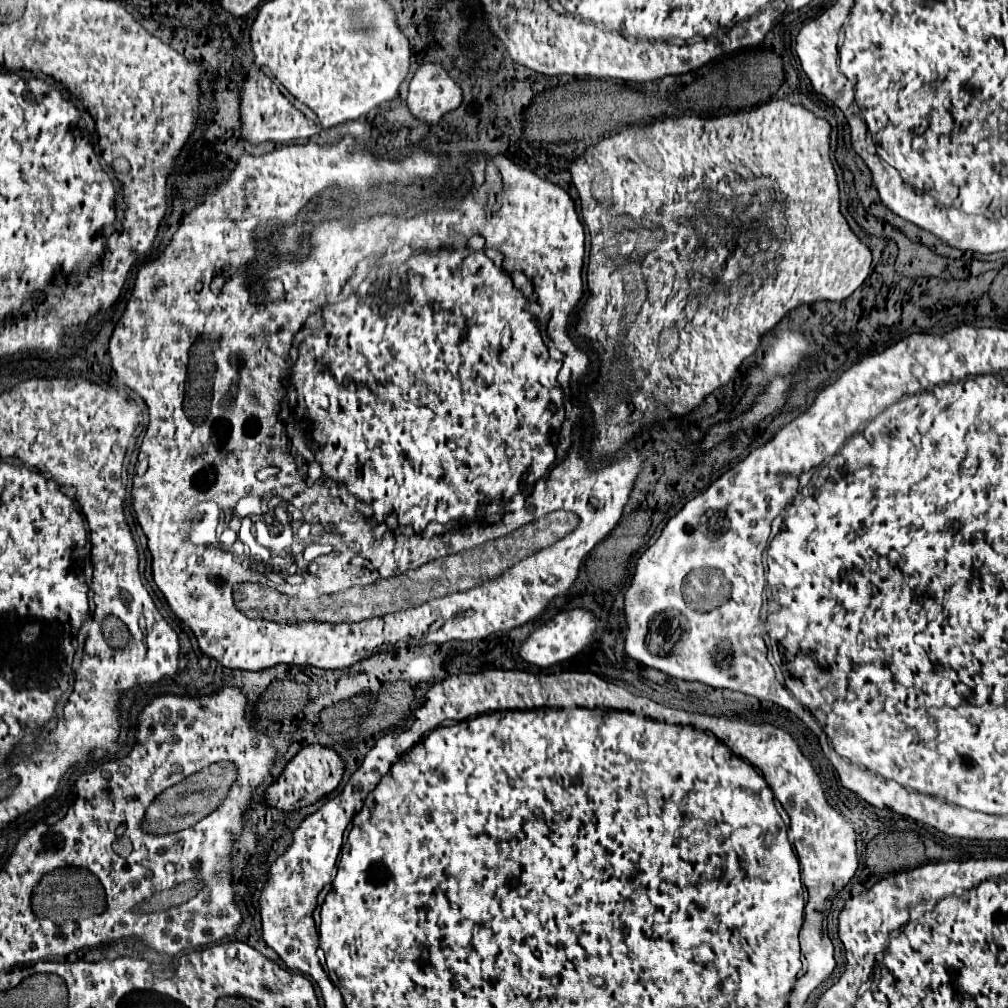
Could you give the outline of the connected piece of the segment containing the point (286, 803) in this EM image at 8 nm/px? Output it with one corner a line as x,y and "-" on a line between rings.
307,745
297,753
297,757
293,757
287,763
279,779
275,779
275,783
265,791
263,803
283,813
293,813
301,807
313,805
319,799
323,799
327,793
331,793
339,785
341,777
343,777
343,761
335,751
321,745

